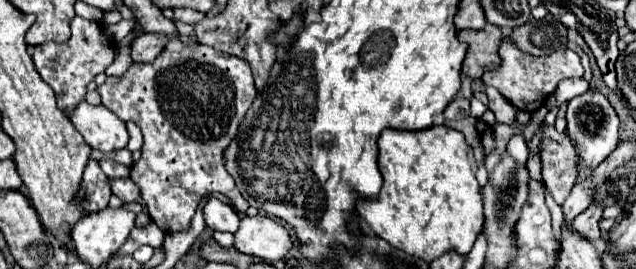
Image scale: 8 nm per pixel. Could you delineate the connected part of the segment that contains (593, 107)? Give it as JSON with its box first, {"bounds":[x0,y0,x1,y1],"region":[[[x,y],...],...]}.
{"bounds":[566,89,620,169],"region":[[[588,89],[584,95],[574,97],[568,103],[568,111],[566,111],[566,133],[570,137],[570,141],[574,143],[580,163],[588,169],[596,169],[600,165],[600,161],[604,161],[618,145],[618,127],[620,127],[620,119],[614,111],[614,107],[608,103],[608,99],[594,89]]]}

